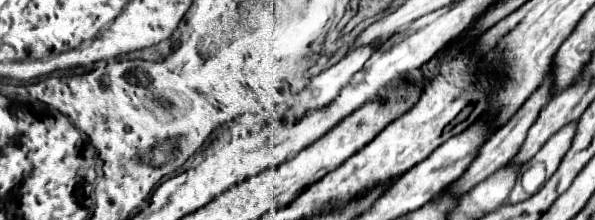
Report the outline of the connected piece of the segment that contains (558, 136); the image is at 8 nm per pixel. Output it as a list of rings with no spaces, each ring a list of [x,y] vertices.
[[[570,122],[568,126],[564,126],[562,130],[558,130],[556,134],[552,134],[552,138],[548,138],[548,142],[540,148],[540,152],[530,160],[530,164],[536,162],[544,162],[546,164],[546,172],[548,178],[556,172],[556,168],[560,166],[562,158],[566,156],[566,152],[572,146],[572,138],[576,134],[576,122]]]

